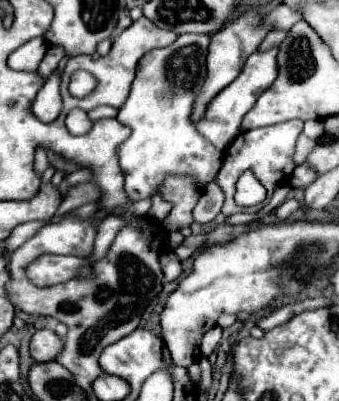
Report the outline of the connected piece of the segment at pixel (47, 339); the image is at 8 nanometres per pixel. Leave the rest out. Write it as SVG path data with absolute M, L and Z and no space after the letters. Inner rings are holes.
M40 329L32 335L30 355L34 361L38 361L38 363L52 361L60 351L62 351L62 339L54 331Z

